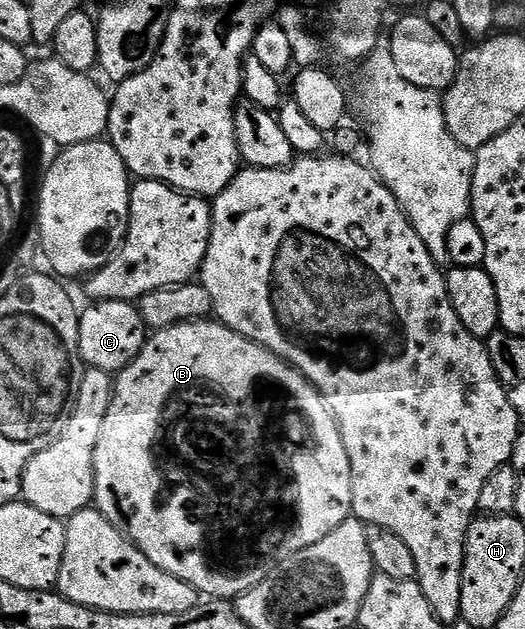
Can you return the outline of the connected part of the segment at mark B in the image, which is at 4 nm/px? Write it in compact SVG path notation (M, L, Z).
M200 319L183 321L179 325L152 332L139 356L119 370L114 378L109 411L95 448L93 501L105 519L127 534L154 565L189 583L204 598L236 599L242 593L257 588L263 580L266 582L280 568L278 565L282 561L290 562L294 553L302 554L311 549L352 516L353 478L339 424L319 390L311 386L295 368L256 341L242 337L217 319Z

